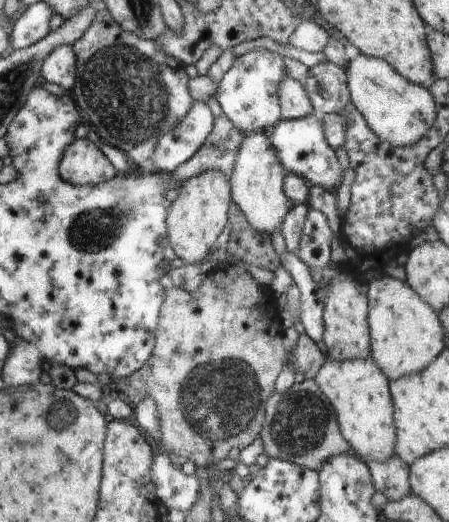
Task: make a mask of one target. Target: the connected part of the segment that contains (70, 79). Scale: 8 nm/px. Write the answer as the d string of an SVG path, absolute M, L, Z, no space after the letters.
M58 46L44 60L41 82L52 82L70 93L76 82L76 55L72 46Z

